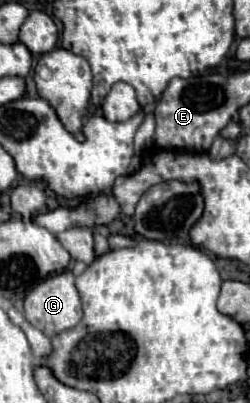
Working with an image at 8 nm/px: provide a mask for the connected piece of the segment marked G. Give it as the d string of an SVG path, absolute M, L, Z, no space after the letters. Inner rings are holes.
M62 272L50 276L44 282L40 282L36 288L32 288L24 300L24 316L32 326L36 326L48 338L54 338L56 334L74 328L82 320L82 304L74 286L74 274Z

